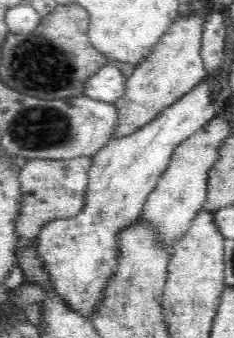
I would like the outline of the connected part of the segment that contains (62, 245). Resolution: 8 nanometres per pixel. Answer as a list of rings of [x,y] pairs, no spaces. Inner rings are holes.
[[[204,78],[198,85],[187,93],[185,97],[167,107],[166,111],[159,113],[159,117],[153,123],[139,129],[137,133],[123,139],[108,141],[93,157],[89,168],[88,183],[90,192],[84,195],[84,204],[80,212],[67,219],[58,219],[45,225],[36,249],[36,257],[39,258],[43,272],[55,289],[55,294],[63,299],[72,312],[91,320],[95,309],[104,303],[108,285],[115,273],[119,270],[122,257],[120,236],[126,230],[137,224],[144,203],[148,195],[155,189],[161,174],[168,166],[174,149],[191,134],[201,129],[209,120],[215,117],[213,106],[213,86]]]

